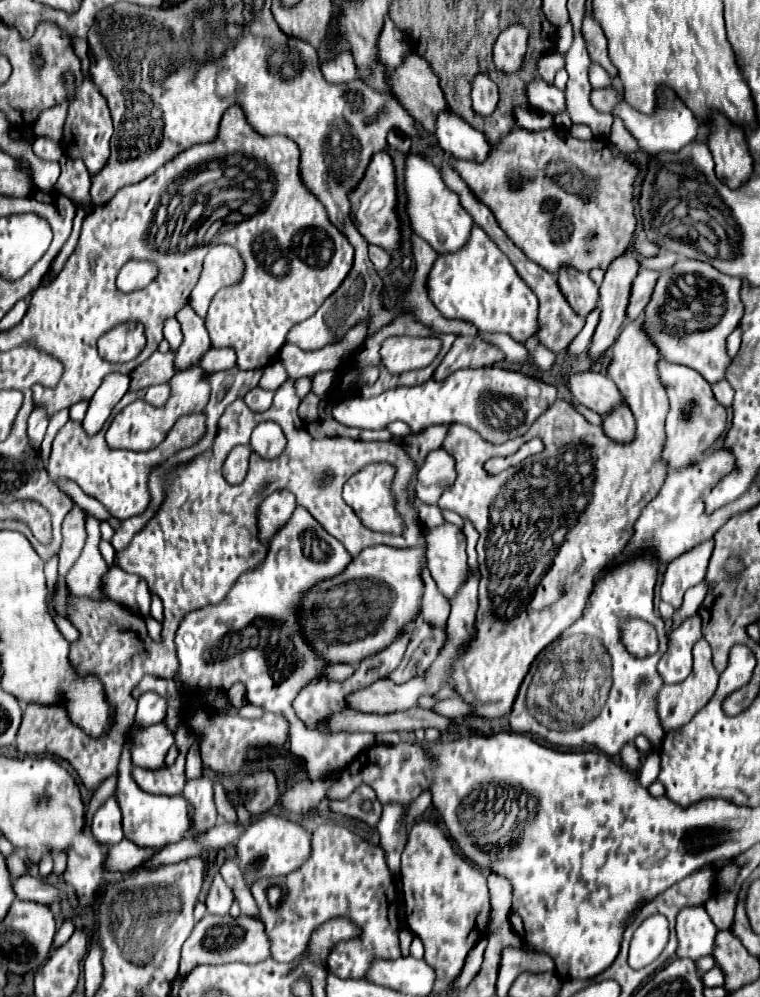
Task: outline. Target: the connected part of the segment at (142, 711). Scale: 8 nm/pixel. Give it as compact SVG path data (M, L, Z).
M144 693L138 699L138 711L136 711L136 721L134 725L154 725L166 719L168 711L168 701L160 697L158 693Z

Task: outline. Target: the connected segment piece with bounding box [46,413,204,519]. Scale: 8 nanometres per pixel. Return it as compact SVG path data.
M204 413L184 415L176 421L176 425L170 429L168 437L154 449L146 453L136 453L128 449L110 449L104 441L104 433L108 429L108 423L102 431L96 435L86 435L80 423L68 421L60 433L56 435L52 443L52 455L46 465L52 479L56 477L68 477L76 481L84 493L98 499L112 517L116 519L128 519L132 515L138 515L148 505L148 493L146 493L146 479L152 467L164 463L170 455L176 451L194 445L202 433L204 433Z

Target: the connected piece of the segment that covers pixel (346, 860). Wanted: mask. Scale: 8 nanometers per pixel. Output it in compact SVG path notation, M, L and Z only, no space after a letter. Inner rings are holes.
M320 825L312 833L312 855L306 859L306 863L296 869L294 873L288 873L286 877L270 877L270 879L260 879L252 885L252 897L260 909L260 919L266 927L266 933L270 937L270 955L278 963L294 963L306 949L312 931L324 923L330 917L340 917L348 915L360 929L362 937L360 941L348 941L340 943L332 949L328 955L328 971L334 973L336 977L346 977L346 979L362 979L370 961L374 957L382 959L398 959L400 945L398 945L398 931L400 931L400 921L396 913L396 885L394 877L386 865L386 853L378 845L362 839L360 835L348 831L346 827L338 825ZM270 889L278 891L278 899L268 901Z

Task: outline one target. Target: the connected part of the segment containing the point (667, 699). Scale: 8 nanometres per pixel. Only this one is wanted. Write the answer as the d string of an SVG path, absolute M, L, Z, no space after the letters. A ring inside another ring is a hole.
M700 639L696 641L694 649L692 649L692 655L694 655L694 669L692 673L688 675L686 681L678 683L678 685L666 685L662 687L662 693L658 695L658 715L660 715L660 721L662 721L662 727L666 731L670 729L678 729L682 725L686 725L714 695L716 691L716 685L718 685L718 671L714 669L712 665L712 653L710 653L710 645Z

